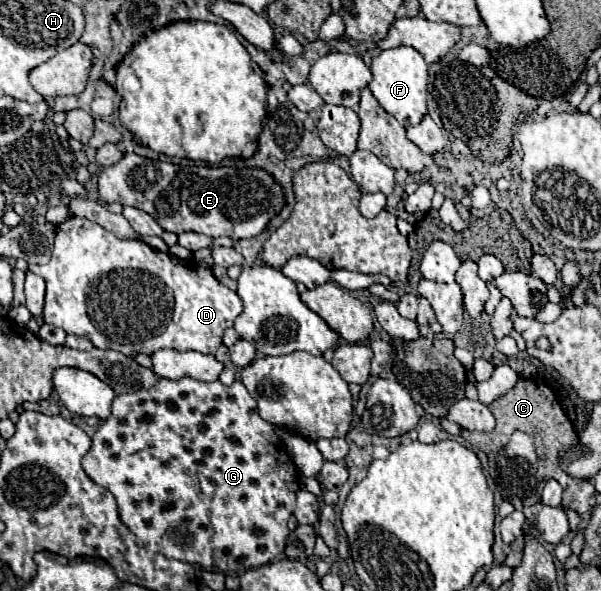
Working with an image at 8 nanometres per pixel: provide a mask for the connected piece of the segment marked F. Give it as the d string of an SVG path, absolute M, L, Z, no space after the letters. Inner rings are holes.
M411 46L389 48L373 58L371 72L373 80L369 82L369 90L377 102L405 128L419 124L427 114L427 62L423 56Z

